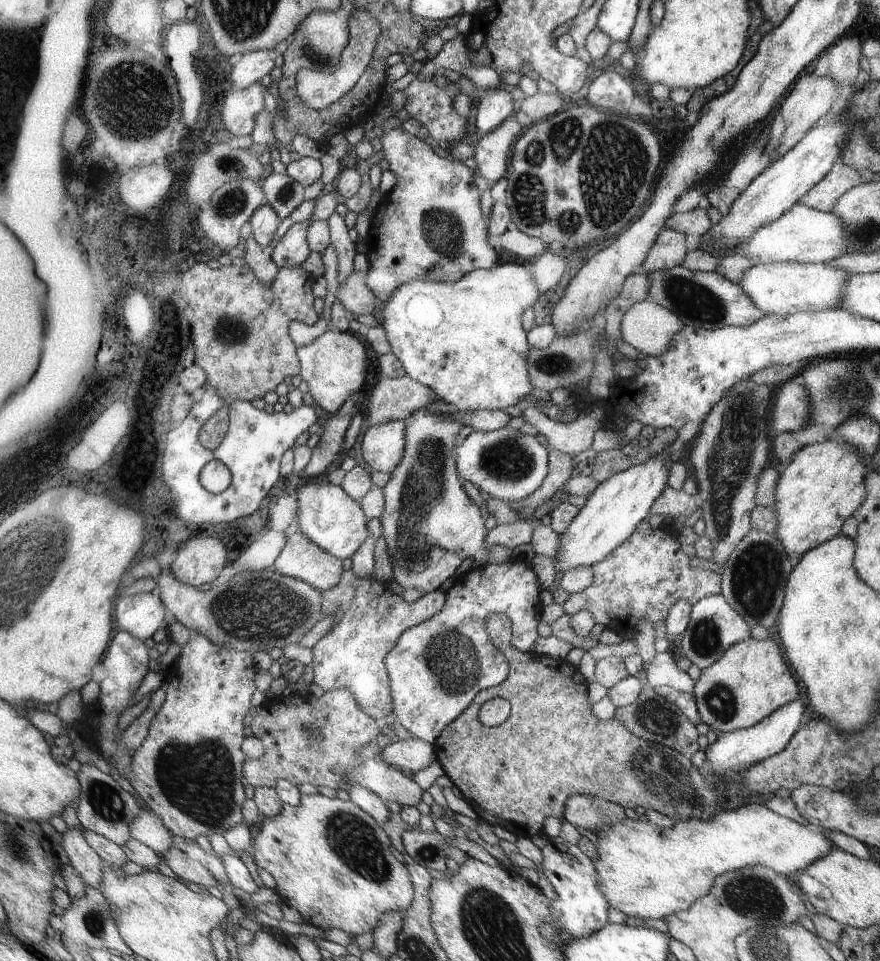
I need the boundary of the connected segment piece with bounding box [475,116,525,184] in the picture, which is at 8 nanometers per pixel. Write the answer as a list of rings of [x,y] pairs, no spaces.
[[[509,116],[501,128],[481,138],[475,148],[475,160],[479,174],[487,178],[491,184],[501,180],[511,164],[511,150],[515,142],[521,138],[525,126],[515,118]]]

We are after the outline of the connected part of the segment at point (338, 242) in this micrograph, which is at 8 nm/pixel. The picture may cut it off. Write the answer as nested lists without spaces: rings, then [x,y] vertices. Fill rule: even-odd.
[[[335,212],[331,218],[327,218],[329,222],[329,238],[331,238],[331,246],[335,246],[337,252],[337,282],[339,286],[345,284],[353,274],[355,274],[355,246],[349,240],[347,234],[347,226],[341,220],[341,216]]]

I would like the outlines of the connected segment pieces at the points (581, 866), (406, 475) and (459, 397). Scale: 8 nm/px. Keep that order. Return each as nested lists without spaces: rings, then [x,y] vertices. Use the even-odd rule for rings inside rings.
[[[549,840],[549,844],[543,848],[543,858],[545,860],[541,864],[541,870],[559,896],[551,902],[551,914],[553,920],[559,924],[563,936],[573,940],[587,938],[593,932],[599,932],[603,926],[607,926],[607,898],[603,896],[603,892],[599,892],[595,864],[579,850],[579,846],[567,842],[557,844]]]
[[[435,406],[415,410],[407,422],[409,426],[407,426],[405,456],[397,466],[397,470],[391,474],[389,484],[385,486],[387,508],[383,512],[383,528],[385,528],[385,538],[389,542],[391,560],[395,566],[395,582],[405,590],[417,588],[423,594],[429,594],[429,592],[437,592],[445,580],[453,578],[457,568],[467,558],[475,558],[479,552],[485,550],[485,538],[489,532],[485,528],[481,506],[475,506],[475,502],[467,496],[461,484],[457,442],[465,424],[439,416]]]
[[[535,262],[501,264],[493,270],[475,270],[455,284],[425,282],[423,278],[401,286],[391,302],[383,308],[383,326],[387,328],[393,356],[397,356],[409,376],[431,386],[441,400],[461,410],[505,410],[531,396],[531,348],[529,332],[523,316],[537,302],[539,282],[535,278]]]

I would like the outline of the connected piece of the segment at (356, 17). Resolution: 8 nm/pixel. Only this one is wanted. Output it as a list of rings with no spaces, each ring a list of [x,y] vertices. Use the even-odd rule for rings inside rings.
[[[357,10],[351,18],[351,42],[343,52],[343,60],[341,60],[339,68],[335,68],[333,72],[317,72],[317,70],[301,70],[299,72],[297,86],[299,86],[299,96],[303,98],[303,102],[307,106],[311,106],[313,110],[321,110],[321,108],[327,108],[329,104],[333,104],[335,100],[339,100],[341,96],[345,96],[357,84],[357,80],[363,76],[369,62],[375,58],[375,50],[377,50],[375,42],[379,38],[379,34],[383,34],[381,22],[377,22],[371,12]]]

